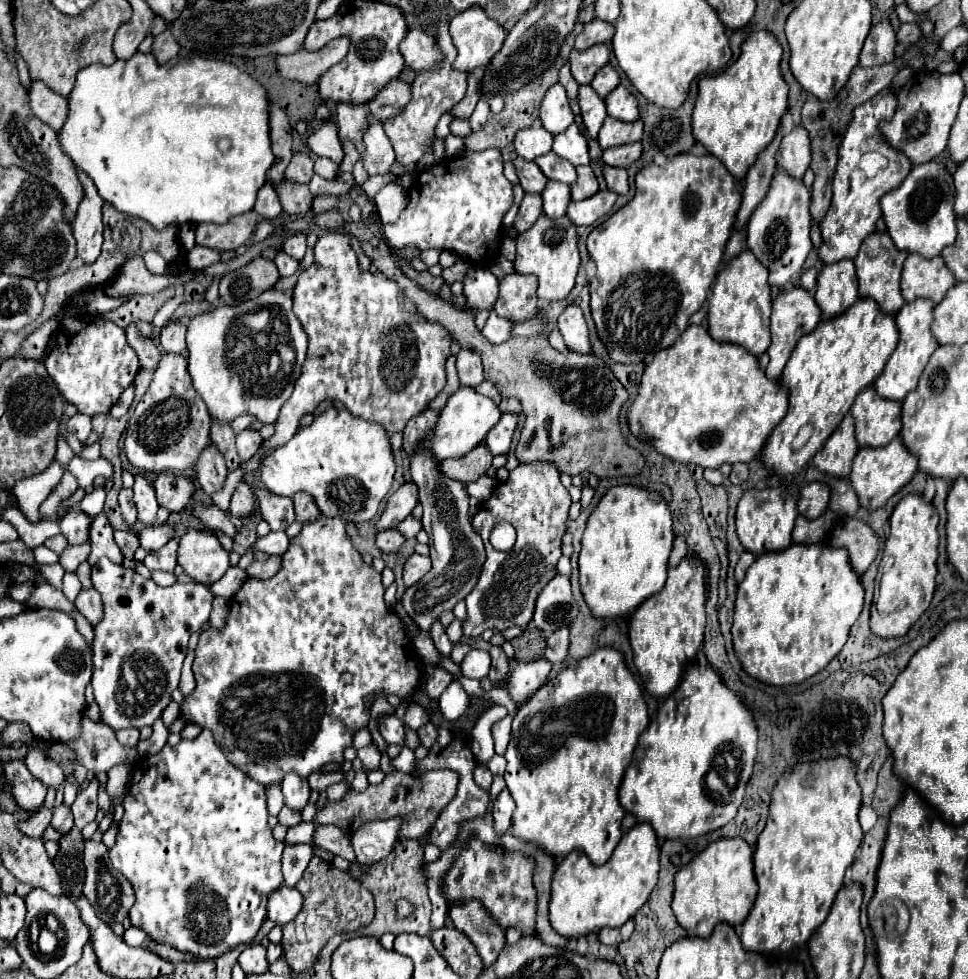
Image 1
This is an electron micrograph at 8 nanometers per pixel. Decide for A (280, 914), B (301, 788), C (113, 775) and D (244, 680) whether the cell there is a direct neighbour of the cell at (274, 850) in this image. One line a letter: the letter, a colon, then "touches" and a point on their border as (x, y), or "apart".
A: touches (269, 897)
B: apart
C: touches (128, 782)
D: touches (230, 760)

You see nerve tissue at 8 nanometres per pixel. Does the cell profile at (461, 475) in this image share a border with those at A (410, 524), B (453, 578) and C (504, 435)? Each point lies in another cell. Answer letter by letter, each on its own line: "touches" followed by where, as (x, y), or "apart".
A: apart
B: touches (448, 477)
C: touches (488, 449)

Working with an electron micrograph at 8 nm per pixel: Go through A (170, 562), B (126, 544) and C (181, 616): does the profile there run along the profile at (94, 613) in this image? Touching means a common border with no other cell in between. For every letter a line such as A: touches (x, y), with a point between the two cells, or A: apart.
A: apart
B: apart
C: touches (102, 603)

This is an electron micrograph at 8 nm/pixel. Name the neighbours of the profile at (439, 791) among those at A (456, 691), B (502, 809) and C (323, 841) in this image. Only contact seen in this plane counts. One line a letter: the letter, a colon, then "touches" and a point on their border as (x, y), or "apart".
A: apart
B: apart
C: touches (334, 825)

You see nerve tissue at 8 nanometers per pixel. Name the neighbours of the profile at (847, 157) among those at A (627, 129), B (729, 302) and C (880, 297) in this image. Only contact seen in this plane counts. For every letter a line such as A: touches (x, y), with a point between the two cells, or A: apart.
A: apart
B: apart
C: touches (862, 244)

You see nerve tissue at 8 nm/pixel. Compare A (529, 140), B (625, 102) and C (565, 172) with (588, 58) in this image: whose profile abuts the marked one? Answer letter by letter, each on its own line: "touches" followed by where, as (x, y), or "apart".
A: apart
B: apart
C: apart

